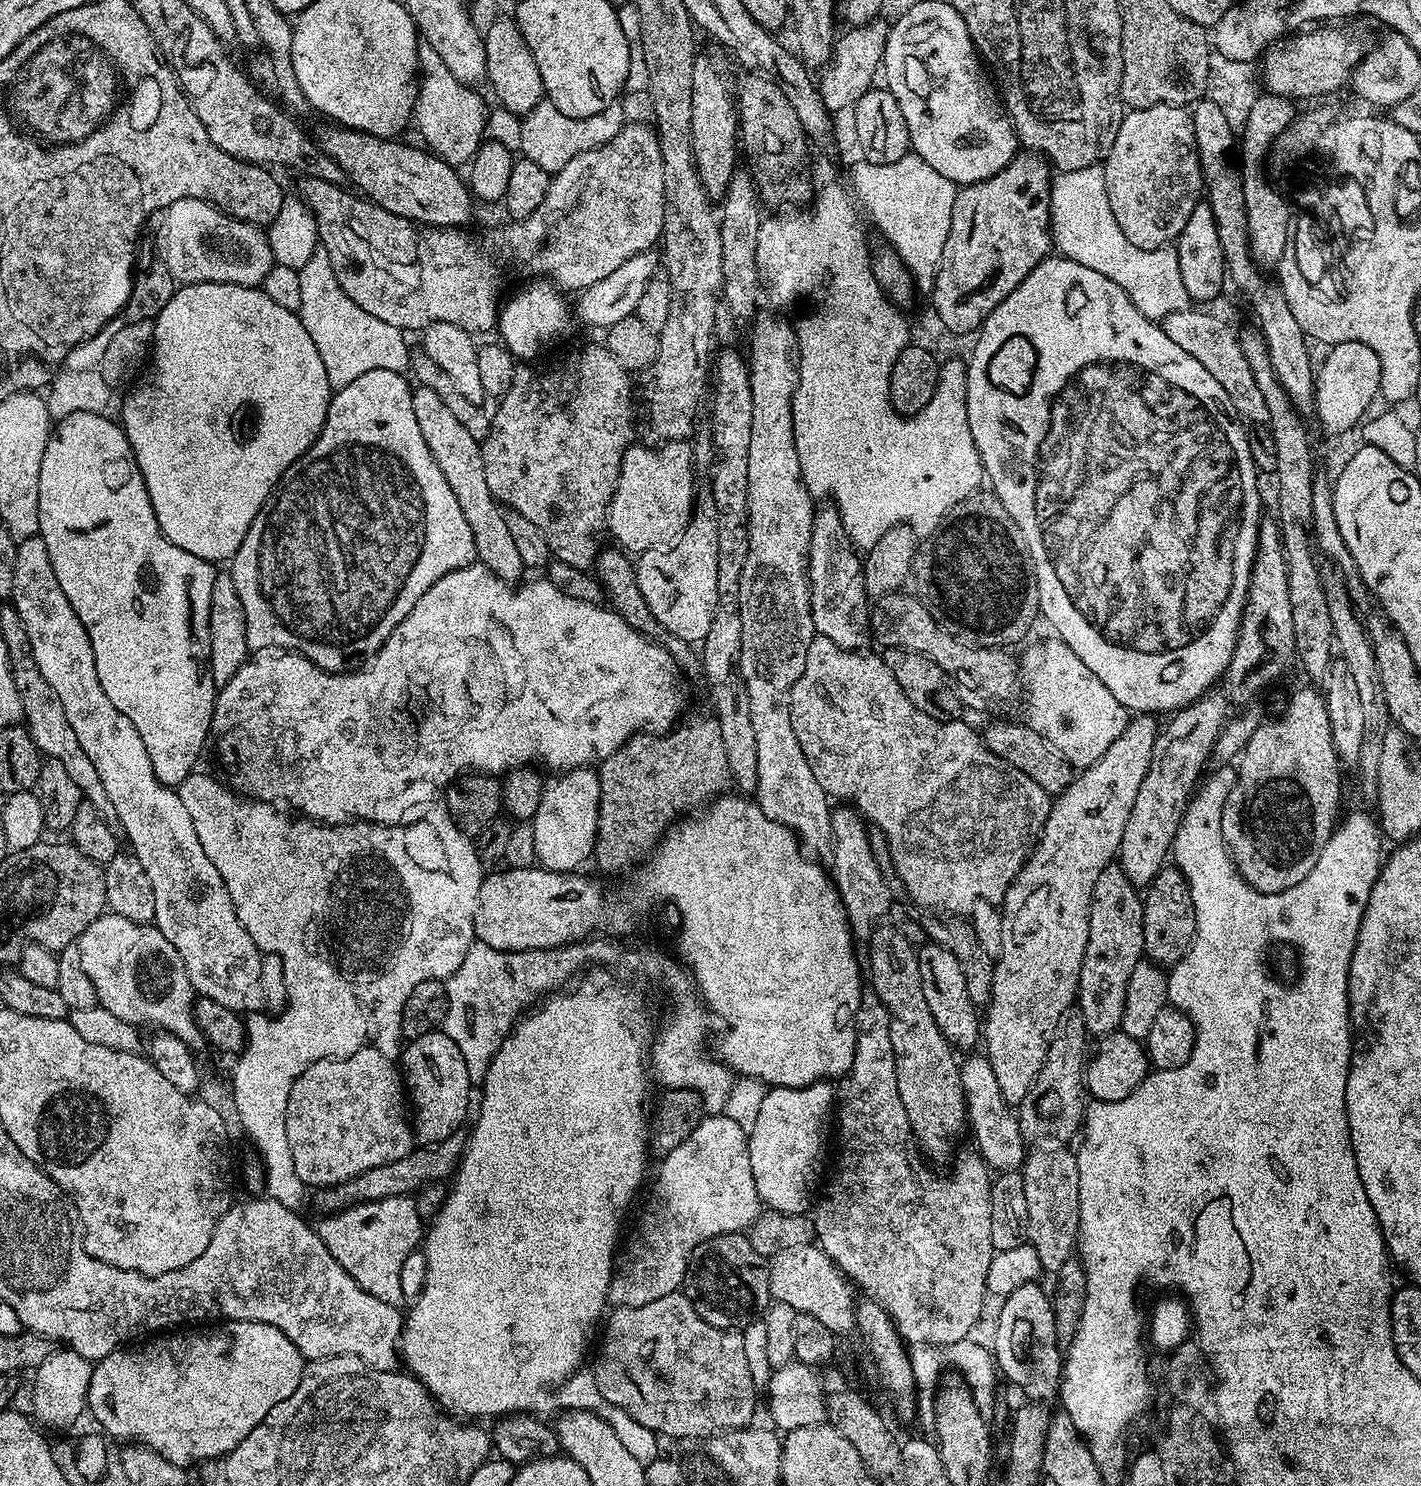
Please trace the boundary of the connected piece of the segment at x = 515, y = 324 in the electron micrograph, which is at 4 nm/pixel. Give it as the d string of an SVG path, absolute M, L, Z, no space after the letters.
M536 278L533 284L525 286L521 292L503 301L498 312L499 339L504 347L512 351L512 355L520 362L532 362L536 355L574 324L574 312L564 301L565 293L551 279Z

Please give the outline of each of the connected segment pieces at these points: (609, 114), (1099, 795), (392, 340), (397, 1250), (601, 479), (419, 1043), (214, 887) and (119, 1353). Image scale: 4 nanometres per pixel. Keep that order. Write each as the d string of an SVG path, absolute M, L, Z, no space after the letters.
M545 98L540 101L538 106L534 106L534 110L530 110L528 115L523 117L521 124L524 125L520 128L520 148L524 152L521 153L527 159L538 162L538 166L542 166L542 170L546 170L550 174L560 172L562 166L566 166L566 162L570 162L570 158L591 148L598 148L620 133L626 123L626 117L620 107L619 103L614 103L590 118L579 120L562 114L562 110L558 110L558 106L554 106L551 100Z
M1140 714L1129 719L1124 732L1117 737L1093 765L1083 769L1072 783L1051 801L1039 829L1040 841L1023 861L1016 877L1004 892L1001 918L1001 952L992 969L992 997L988 999L988 1020L982 1024L982 1048L997 1079L1000 1093L1009 1102L1023 1101L1032 1086L1036 1071L1044 1063L1046 1038L1051 1037L1060 1015L1078 996L1080 967L1088 937L1088 905L1098 874L1113 863L1119 853L1122 834L1130 816L1138 786L1150 762L1157 738L1157 717Z
M316 251L310 262L306 262L306 266L298 271L302 286L298 315L310 338L314 338L318 354L322 354L329 389L346 386L354 382L354 378L370 374L370 370L394 370L401 374L409 371L410 351L408 352L408 344L404 341L405 333L390 326L390 322L382 322L382 318L374 318L374 314L366 314L362 306L348 297L334 274L334 266L327 252Z
M407 1195L371 1200L342 1208L323 1218L325 1220L317 1223L315 1229L338 1266L354 1278L362 1291L387 1304L403 1305L404 1288L400 1285L400 1275L404 1272L408 1255L422 1244L422 1213L415 1199Z
M600 346L600 348L584 348L577 356L568 356L561 364L552 364L549 368L532 367L536 366L517 367L510 390L506 390L506 394L499 397L497 404L500 405L496 408L496 416L494 412L494 415L491 417L488 435L484 437L480 446L482 466L486 474L486 486L490 486L493 496L501 501L509 500L512 503L509 505L515 511L520 512L526 518L530 518L530 522L534 522L534 526L538 526L538 530L542 530L542 534L548 540L551 555L559 563L569 564L572 568L588 570L595 565L596 558L602 551L600 539L606 536L608 507L616 489L624 451L630 447L630 441L633 439L633 437L631 438L632 380L628 377L631 375L629 369L623 368L615 354L609 352L607 347L604 346Z
M437 1030L422 1034L416 1040L408 1040L402 1052L403 1056L402 1079L406 1085L407 1099L410 1101L410 1123L415 1139L424 1146L436 1144L440 1140L445 1140L447 1136L453 1135L468 1112L470 1081L466 1062L462 1058L462 1050L458 1050L456 1043L443 1030Z
M39 534L21 540L16 545L14 590L10 600L26 630L34 662L54 694L58 694L66 710L66 718L70 718L70 726L74 726L78 742L82 742L82 750L86 750L86 756L90 758L90 762L94 762L94 770L98 770L98 778L102 778L102 784L106 786L115 819L120 819L124 826L124 832L132 843L131 851L144 868L149 884L153 887L156 929L166 934L174 950L178 950L192 983L193 993L212 998L231 1009L243 1009L246 992L258 978L262 953L242 926L236 907L232 905L230 894L222 882L222 874L218 874L214 862L206 858L185 797L179 796L175 787L163 784L156 777L150 754L146 754L146 746L138 730L130 722L130 718L123 716L110 702L110 698L106 698L106 690L102 690L98 682L98 670L94 666L94 650L90 646L90 638L78 614L74 614L66 594L62 594L62 586L58 586L54 566L50 566L50 550L46 550L46 542Z
M249 1320L225 1321L224 1325L216 1326L210 1330L200 1332L192 1330L190 1332L172 1332L167 1334L156 1334L153 1340L148 1340L145 1344L140 1344L137 1348L128 1349L128 1346L121 1347L109 1356L95 1361L88 1378L88 1402L87 1411L92 1412L92 1416L105 1428L103 1431L109 1437L117 1436L120 1442L135 1442L137 1445L149 1448L158 1453L166 1462L189 1466L188 1464L201 1463L203 1461L216 1460L228 1455L236 1448L238 1442L246 1438L250 1430L254 1428L278 1404L284 1401L297 1389L298 1382L304 1370L305 1360L292 1342L277 1327L268 1323L252 1323Z

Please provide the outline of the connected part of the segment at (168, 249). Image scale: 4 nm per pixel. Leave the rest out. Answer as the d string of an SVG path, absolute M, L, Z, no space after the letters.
M195 196L174 202L163 213L164 229L160 232L158 251L166 262L170 274L181 285L186 284L247 284L263 285L266 274L270 274L274 259L268 233L261 225L248 224L228 215L223 207L197 200Z

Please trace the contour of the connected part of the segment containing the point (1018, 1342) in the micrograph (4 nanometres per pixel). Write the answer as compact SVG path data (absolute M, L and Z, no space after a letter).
M1035 1282L1019 1284L1013 1292L1003 1297L1004 1305L996 1316L996 1329L992 1332L990 1351L994 1357L995 1367L999 1375L1004 1376L1012 1384L1017 1384L1032 1402L1048 1402L1059 1393L1062 1379L1062 1348L1056 1338L1054 1310L1049 1293L1043 1292Z

